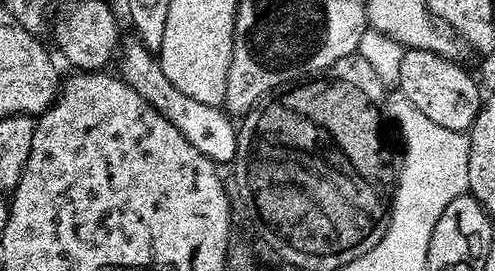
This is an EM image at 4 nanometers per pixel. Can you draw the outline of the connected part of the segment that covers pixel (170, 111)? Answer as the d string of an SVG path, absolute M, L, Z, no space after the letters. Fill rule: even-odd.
M135 36L123 38L118 49L118 61L119 59L120 78L134 87L134 91L138 91L138 95L142 95L142 99L146 99L146 103L150 103L150 107L154 107L154 111L162 115L162 119L174 123L174 127L178 127L178 131L182 131L182 135L186 135L186 139L194 143L194 147L198 147L202 155L206 155L220 167L224 167L227 161L228 164L235 162L238 125L221 106L201 103L200 100L190 99L190 95L178 91L178 87L174 87L174 83L166 79L157 54L147 50Z

